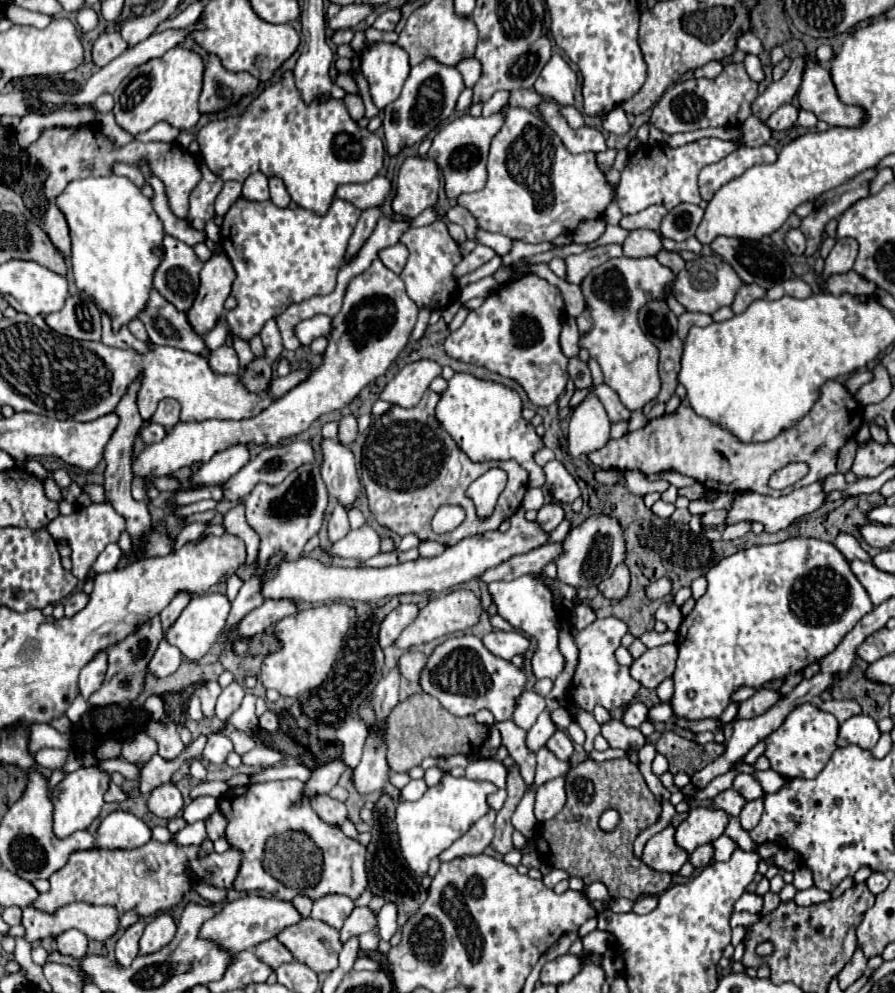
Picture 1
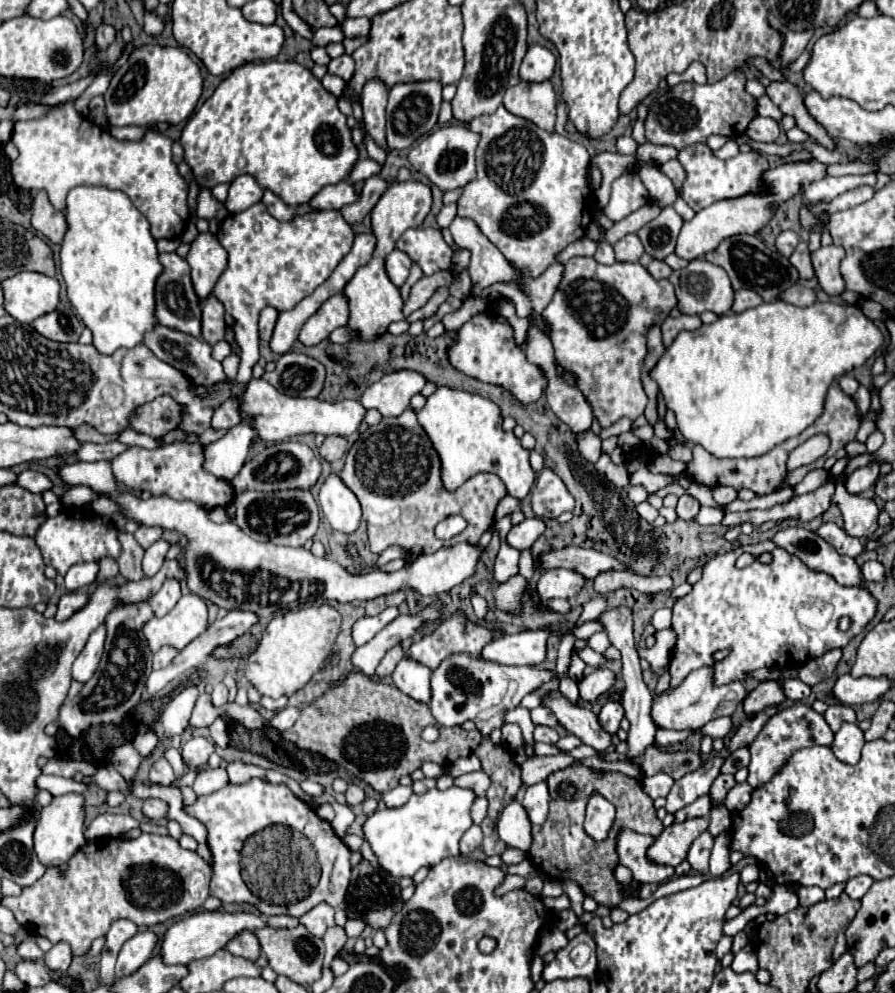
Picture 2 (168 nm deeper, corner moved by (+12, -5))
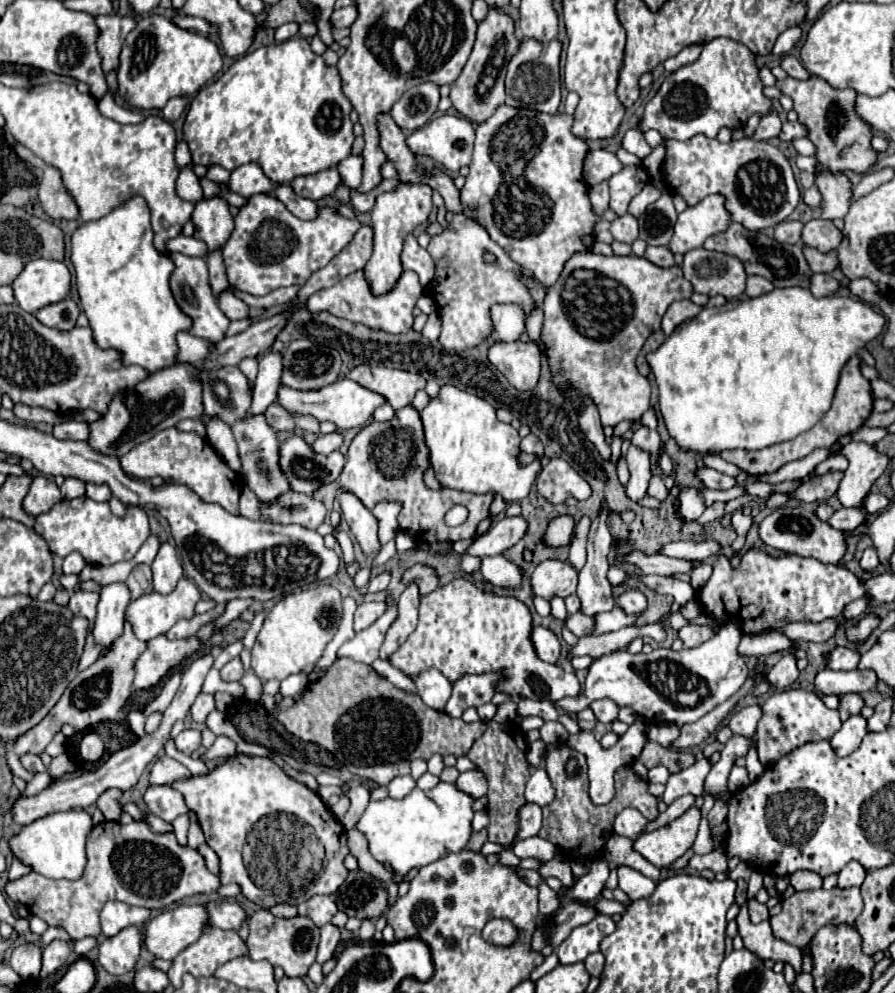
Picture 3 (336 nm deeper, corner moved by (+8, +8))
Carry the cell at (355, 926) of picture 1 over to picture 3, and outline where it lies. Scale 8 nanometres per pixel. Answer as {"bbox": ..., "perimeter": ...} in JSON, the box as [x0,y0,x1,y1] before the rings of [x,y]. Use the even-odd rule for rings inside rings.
{"bbox":[317,922,341,964],"perimeter":[[[331,922],[321,928],[321,942],[319,942],[319,952],[317,952],[317,962],[319,964],[327,962],[333,956],[335,948],[339,944],[339,934],[341,934],[341,930]]]}

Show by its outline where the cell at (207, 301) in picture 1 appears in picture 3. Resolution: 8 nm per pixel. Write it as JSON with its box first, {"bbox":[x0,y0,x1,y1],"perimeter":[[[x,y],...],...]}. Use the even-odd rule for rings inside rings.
{"bbox":[191,196,233,252],"perimeter":[[[219,196],[211,200],[201,200],[195,206],[191,216],[195,224],[195,238],[207,244],[207,252],[221,250],[233,232],[233,218],[229,214],[229,206]]]}

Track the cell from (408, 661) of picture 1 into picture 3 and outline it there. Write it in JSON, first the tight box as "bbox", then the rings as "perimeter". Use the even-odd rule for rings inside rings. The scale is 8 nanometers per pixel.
{"bbox":[413,668,451,710],"perimeter":[[[429,668],[421,674],[417,674],[413,678],[415,686],[417,686],[417,694],[421,696],[421,700],[435,708],[435,710],[443,710],[443,704],[447,702],[447,696],[451,696],[451,682],[435,668]]]}

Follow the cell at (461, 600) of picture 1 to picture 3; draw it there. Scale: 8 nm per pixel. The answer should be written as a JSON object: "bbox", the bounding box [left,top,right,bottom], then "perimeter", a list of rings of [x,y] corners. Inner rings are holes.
{"bbox":[339,606,397,664],"perimeter":[[[389,606],[387,612],[375,620],[375,624],[371,624],[369,628],[361,630],[355,634],[353,640],[345,642],[339,648],[339,656],[347,656],[355,662],[363,662],[363,664],[373,664],[379,658],[379,648],[385,640],[385,634],[389,630],[389,626],[395,622],[397,618],[397,606]]]}

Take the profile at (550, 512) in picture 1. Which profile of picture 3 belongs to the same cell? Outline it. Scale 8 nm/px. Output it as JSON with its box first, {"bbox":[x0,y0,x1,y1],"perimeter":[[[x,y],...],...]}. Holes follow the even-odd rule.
{"bbox":[467,516,527,558],"perimeter":[[[513,516],[513,518],[501,518],[497,520],[489,532],[479,536],[473,546],[467,550],[467,554],[485,558],[485,556],[497,556],[503,554],[509,546],[517,544],[527,532],[527,520],[523,516]]]}

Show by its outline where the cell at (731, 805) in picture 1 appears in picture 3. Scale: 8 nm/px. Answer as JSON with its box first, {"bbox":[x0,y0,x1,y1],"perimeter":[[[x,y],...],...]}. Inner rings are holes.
{"bbox":[647,794,695,830],"perimeter":[[[687,794],[687,796],[681,796],[681,798],[677,798],[663,814],[659,814],[657,816],[657,820],[653,820],[653,822],[649,822],[649,826],[647,826],[647,830],[655,830],[655,828],[661,828],[661,826],[667,826],[669,822],[673,822],[675,818],[679,818],[687,808],[691,808],[695,804],[695,796],[691,796],[691,794]]]}

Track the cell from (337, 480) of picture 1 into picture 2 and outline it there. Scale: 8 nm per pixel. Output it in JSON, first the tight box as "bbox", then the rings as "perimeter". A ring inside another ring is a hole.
{"bbox":[319,475,361,535],"perimeter":[[[331,475],[323,483],[319,493],[319,507],[335,531],[349,535],[355,533],[361,525],[361,505],[337,475]]]}

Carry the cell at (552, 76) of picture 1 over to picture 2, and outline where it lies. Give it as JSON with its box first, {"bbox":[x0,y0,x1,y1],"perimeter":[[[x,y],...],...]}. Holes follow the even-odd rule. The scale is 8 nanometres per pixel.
{"bbox":[521,45,555,81],"perimeter":[[[529,45],[527,55],[521,63],[521,79],[523,81],[545,81],[553,77],[555,71],[555,55],[541,45]]]}

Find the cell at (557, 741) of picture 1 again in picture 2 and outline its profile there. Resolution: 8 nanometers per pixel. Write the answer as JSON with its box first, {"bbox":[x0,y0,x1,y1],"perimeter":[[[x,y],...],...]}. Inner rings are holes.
{"bbox":[533,725,559,743],"perimeter":[[[537,725],[535,731],[533,731],[533,739],[535,741],[541,741],[541,743],[555,743],[559,739],[557,731],[553,727],[545,727],[545,725]]]}

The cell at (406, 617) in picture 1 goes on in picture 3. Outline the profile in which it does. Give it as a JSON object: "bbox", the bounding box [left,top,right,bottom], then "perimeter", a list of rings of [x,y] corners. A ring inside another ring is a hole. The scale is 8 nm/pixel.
{"bbox":[355,602,387,632],"perimeter":[[[363,602],[363,604],[359,604],[357,612],[355,612],[355,632],[361,632],[367,626],[371,626],[385,610],[387,610],[387,602]]]}

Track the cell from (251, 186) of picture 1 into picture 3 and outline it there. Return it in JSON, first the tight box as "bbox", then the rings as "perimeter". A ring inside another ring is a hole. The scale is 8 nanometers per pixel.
{"bbox":[229,164,273,198],"perimeter":[[[243,164],[231,172],[229,188],[243,198],[249,198],[259,192],[271,192],[273,182],[263,174],[259,164]]]}

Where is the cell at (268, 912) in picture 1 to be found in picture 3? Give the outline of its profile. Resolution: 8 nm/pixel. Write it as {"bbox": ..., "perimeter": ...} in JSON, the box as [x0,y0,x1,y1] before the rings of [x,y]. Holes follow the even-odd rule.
{"bbox":[145,904,211,960],"perimeter":[[[181,904],[155,916],[145,930],[147,950],[163,960],[173,960],[189,944],[197,942],[211,926],[211,918],[201,904]]]}

